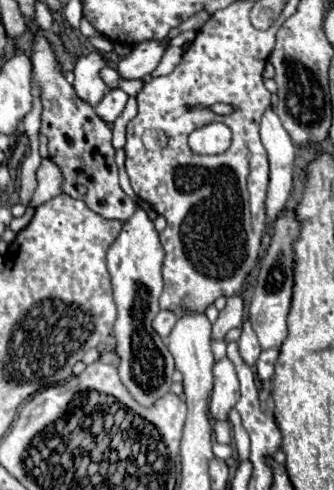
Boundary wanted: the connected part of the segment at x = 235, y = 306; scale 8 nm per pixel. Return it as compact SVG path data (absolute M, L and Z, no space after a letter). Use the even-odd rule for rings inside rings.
M234 295L228 299L228 305L224 311L220 311L218 315L218 321L212 325L212 339L224 339L224 335L234 329L234 327L240 327L242 325L242 309L244 309L244 303L242 303L242 297L240 295Z

